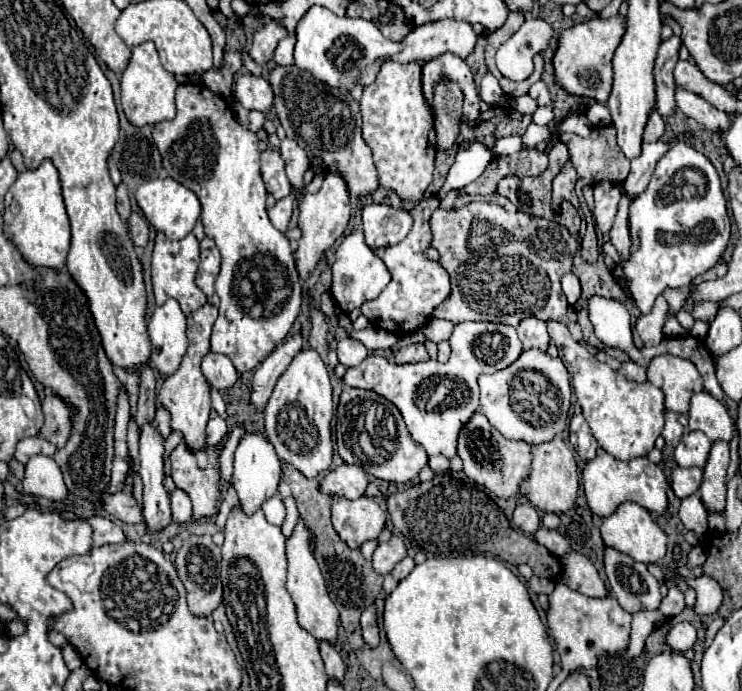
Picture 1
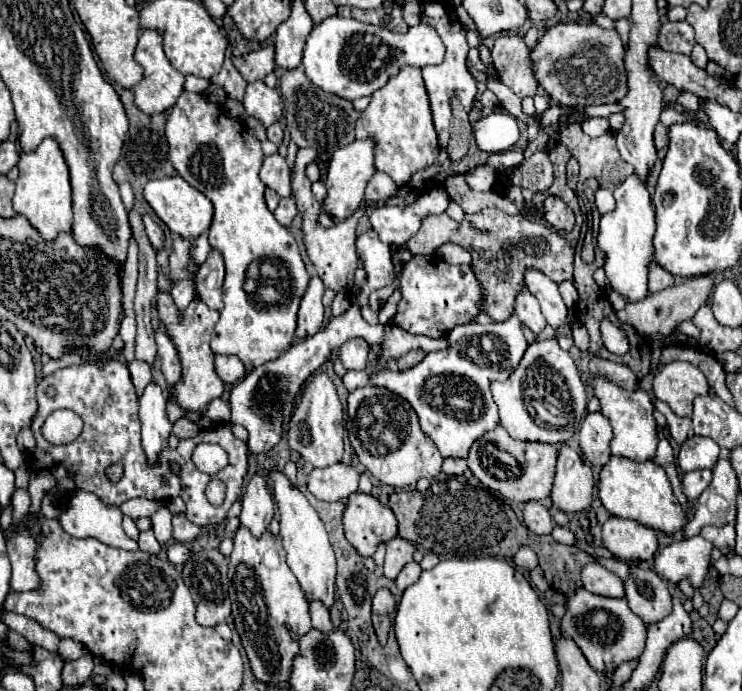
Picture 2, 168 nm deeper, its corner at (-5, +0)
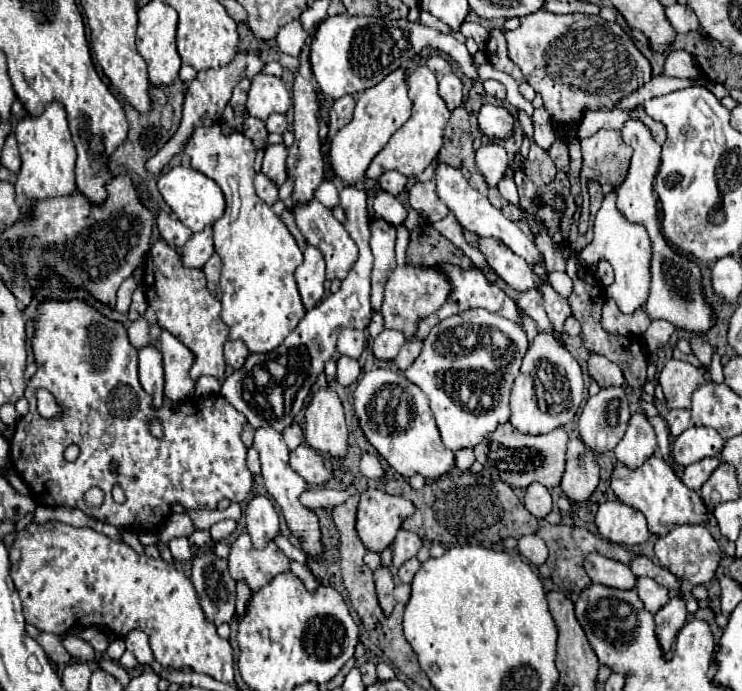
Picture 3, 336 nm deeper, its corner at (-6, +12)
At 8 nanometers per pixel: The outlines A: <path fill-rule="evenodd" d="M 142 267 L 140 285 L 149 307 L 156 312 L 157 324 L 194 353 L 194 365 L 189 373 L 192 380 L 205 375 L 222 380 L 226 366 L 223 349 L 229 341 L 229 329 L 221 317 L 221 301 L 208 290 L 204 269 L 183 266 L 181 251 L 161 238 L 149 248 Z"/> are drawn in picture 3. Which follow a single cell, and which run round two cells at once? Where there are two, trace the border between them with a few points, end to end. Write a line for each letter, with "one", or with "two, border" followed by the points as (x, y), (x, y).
A: one

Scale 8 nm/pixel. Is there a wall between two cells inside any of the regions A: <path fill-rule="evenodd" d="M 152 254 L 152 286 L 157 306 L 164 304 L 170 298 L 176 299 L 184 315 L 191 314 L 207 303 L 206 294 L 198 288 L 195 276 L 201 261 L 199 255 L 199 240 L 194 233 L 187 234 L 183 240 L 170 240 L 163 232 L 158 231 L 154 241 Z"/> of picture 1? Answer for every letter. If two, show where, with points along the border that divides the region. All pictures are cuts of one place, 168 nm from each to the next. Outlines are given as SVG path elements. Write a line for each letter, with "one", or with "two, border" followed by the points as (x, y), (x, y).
A: one

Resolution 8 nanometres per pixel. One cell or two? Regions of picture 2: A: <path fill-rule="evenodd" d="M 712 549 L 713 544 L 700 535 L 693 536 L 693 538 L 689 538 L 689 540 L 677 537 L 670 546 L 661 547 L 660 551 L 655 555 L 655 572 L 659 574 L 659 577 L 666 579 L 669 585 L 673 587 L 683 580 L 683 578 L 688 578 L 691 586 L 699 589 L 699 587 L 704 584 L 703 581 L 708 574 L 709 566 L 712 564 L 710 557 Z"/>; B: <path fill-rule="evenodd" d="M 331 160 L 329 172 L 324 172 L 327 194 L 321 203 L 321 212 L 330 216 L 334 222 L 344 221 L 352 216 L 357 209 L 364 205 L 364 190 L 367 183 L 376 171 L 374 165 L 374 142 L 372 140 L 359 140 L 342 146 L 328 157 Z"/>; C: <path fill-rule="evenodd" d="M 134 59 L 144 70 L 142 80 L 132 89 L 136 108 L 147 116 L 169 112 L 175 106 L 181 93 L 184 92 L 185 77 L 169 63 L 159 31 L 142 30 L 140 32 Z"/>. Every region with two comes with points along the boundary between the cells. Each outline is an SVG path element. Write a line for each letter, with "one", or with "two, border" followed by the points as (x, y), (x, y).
A: one
B: one
C: one

